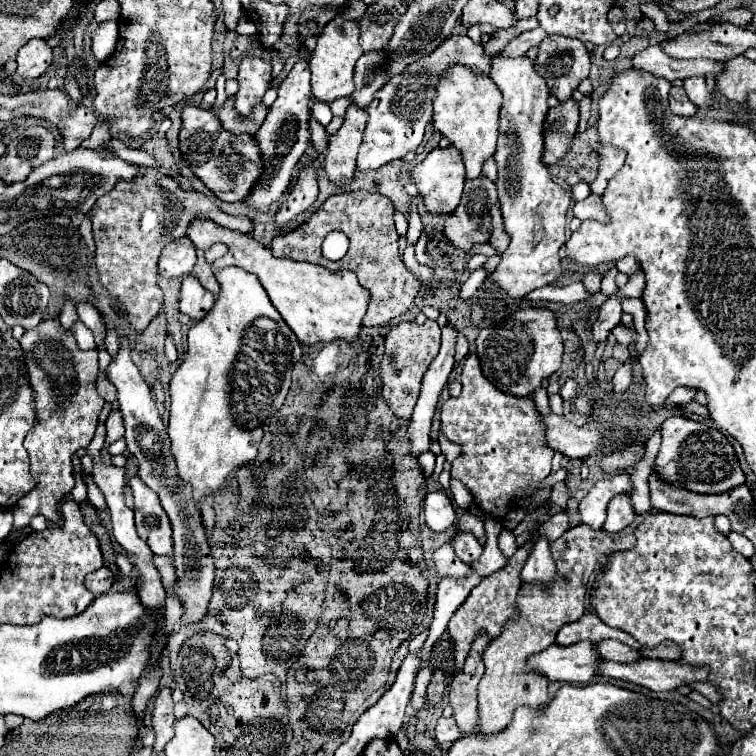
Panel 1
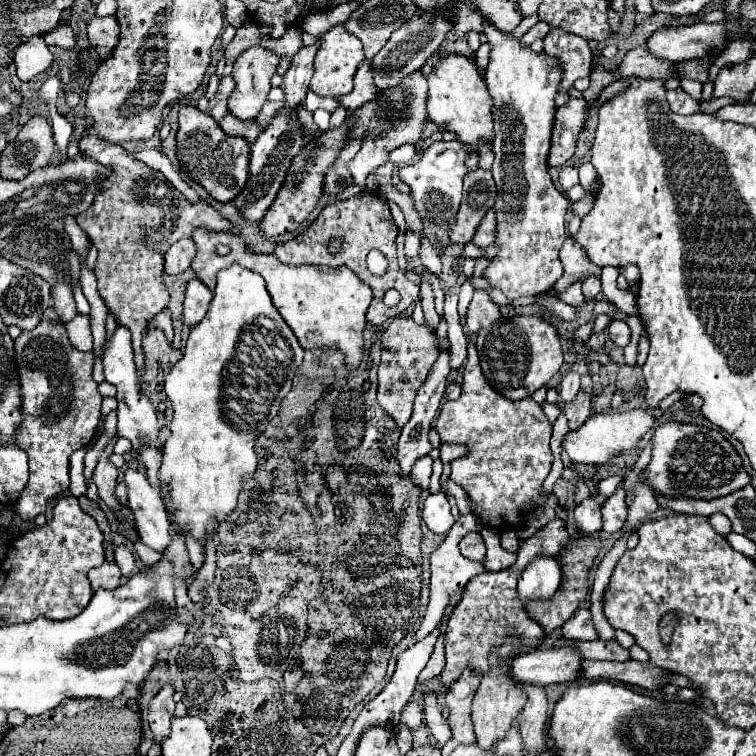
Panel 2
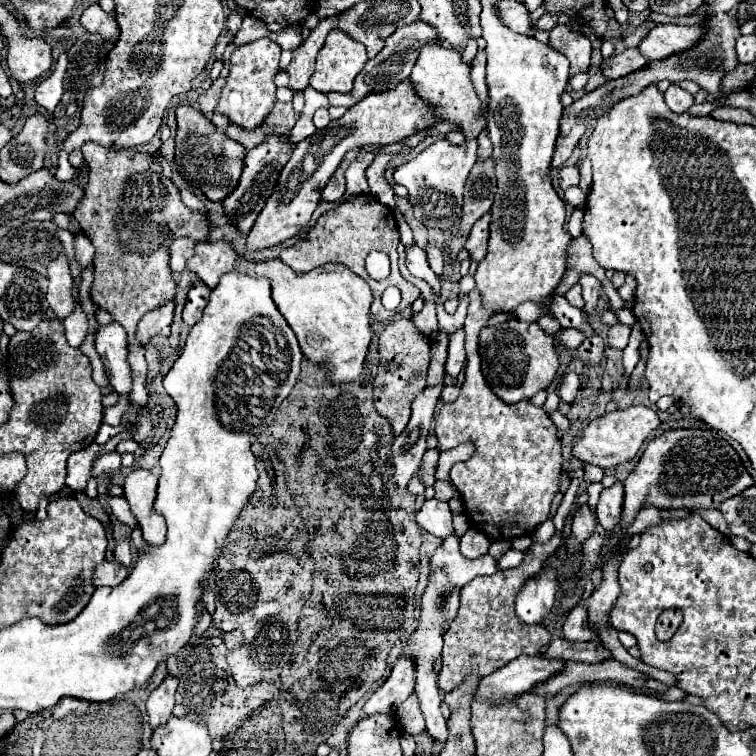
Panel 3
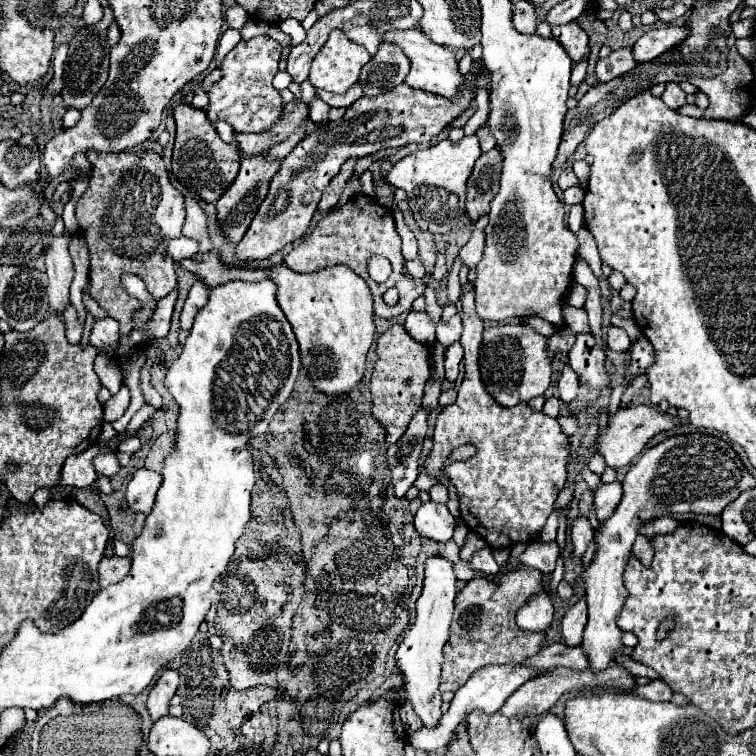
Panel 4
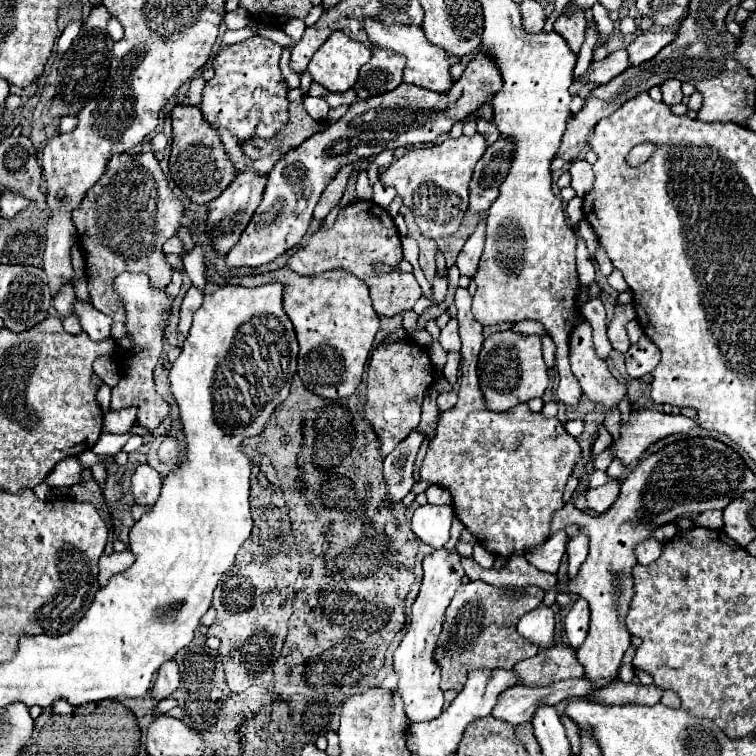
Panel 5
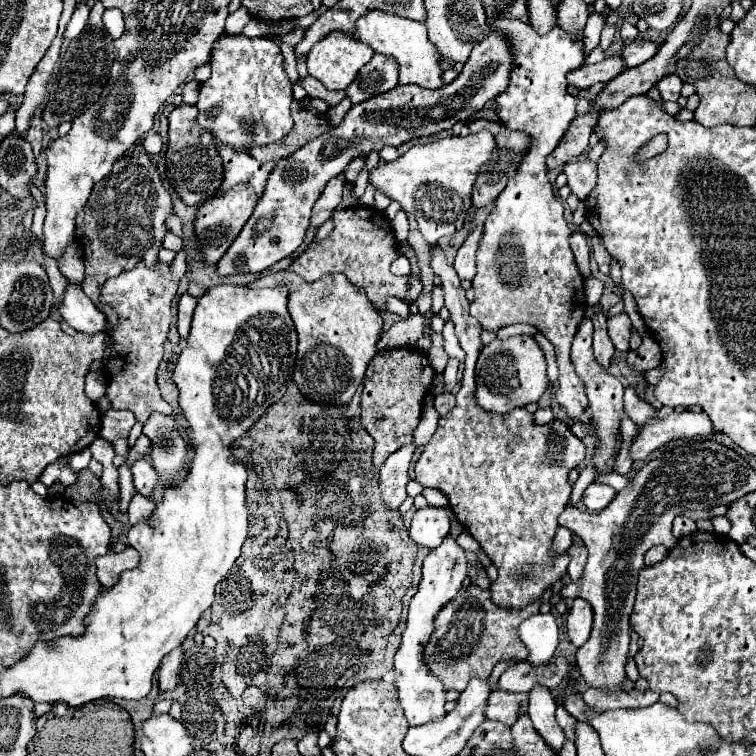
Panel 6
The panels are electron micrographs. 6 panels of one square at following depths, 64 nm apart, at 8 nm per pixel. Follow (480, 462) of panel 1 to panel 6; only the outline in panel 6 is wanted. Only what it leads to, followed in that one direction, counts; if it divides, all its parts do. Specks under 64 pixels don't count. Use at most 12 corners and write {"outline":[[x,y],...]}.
{"outline":[[432,246],[466,352],[452,412],[414,464],[498,568],[490,598],[524,608],[566,574],[554,554],[566,422],[476,404],[482,326]]}

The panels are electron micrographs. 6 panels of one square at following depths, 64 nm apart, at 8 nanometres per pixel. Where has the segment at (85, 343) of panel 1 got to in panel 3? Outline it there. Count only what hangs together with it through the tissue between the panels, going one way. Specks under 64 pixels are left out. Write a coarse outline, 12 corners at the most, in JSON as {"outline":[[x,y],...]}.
{"outline":[[76,304],[62,320],[70,346],[80,346],[88,318]]}

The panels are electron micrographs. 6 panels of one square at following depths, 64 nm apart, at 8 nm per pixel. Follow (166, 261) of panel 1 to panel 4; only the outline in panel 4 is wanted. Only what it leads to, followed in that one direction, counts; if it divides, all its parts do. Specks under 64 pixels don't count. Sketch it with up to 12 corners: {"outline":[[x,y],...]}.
{"outline":[[174,238],[168,244],[168,254],[178,264],[198,252],[198,242]]}

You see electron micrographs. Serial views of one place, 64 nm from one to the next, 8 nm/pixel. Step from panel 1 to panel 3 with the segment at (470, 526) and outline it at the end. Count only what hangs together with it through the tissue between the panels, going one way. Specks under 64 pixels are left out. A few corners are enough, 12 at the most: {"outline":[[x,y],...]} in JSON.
{"outline":[[454,534],[430,558],[430,566],[446,570],[450,588],[476,576],[498,572],[490,554],[476,560],[460,554]]}

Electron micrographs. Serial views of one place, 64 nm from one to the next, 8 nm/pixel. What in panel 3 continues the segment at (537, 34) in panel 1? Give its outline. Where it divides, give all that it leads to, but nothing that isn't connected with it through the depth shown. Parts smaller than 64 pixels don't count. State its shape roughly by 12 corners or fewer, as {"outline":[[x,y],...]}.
{"outline":[[546,12],[534,30],[552,30],[558,24],[556,12]]}

